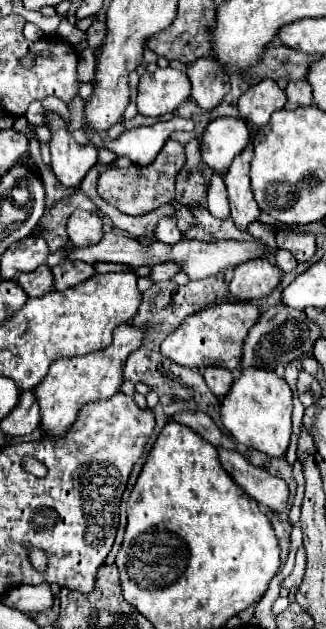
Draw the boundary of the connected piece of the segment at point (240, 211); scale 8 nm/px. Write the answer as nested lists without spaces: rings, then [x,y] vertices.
[[[248,146],[240,156],[234,158],[230,170],[224,176],[228,186],[228,200],[232,208],[232,220],[240,230],[246,230],[252,222],[260,218],[260,208],[256,206],[252,188],[250,188],[250,160],[252,160],[252,146]]]

